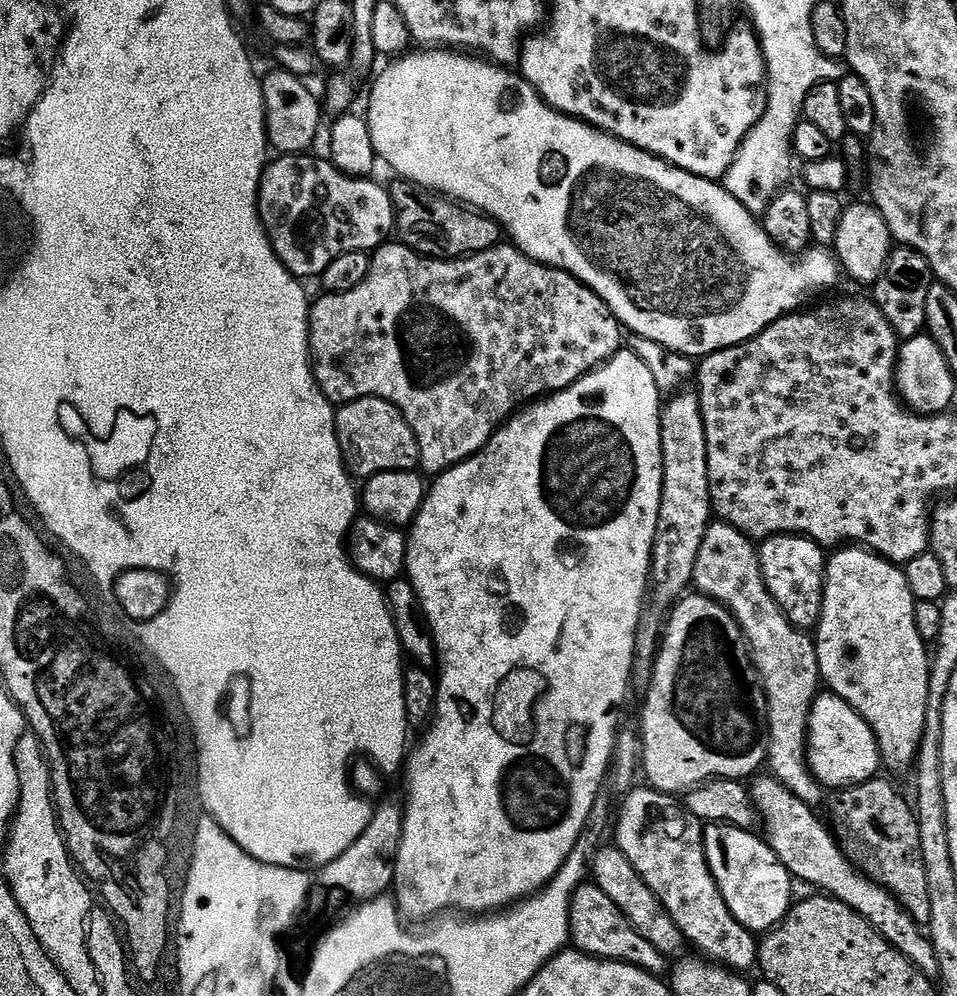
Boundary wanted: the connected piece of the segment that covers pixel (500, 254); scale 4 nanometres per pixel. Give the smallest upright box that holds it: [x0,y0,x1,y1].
[309,242,622,473]

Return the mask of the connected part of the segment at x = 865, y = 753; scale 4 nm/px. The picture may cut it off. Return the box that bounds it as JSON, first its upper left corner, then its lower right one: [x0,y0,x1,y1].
[808,694,882,790]

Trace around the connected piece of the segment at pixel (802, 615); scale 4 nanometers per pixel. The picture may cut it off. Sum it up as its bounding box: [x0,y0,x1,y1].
[758,536,826,630]

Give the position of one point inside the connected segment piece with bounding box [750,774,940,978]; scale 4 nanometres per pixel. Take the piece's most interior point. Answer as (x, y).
(801, 841)

